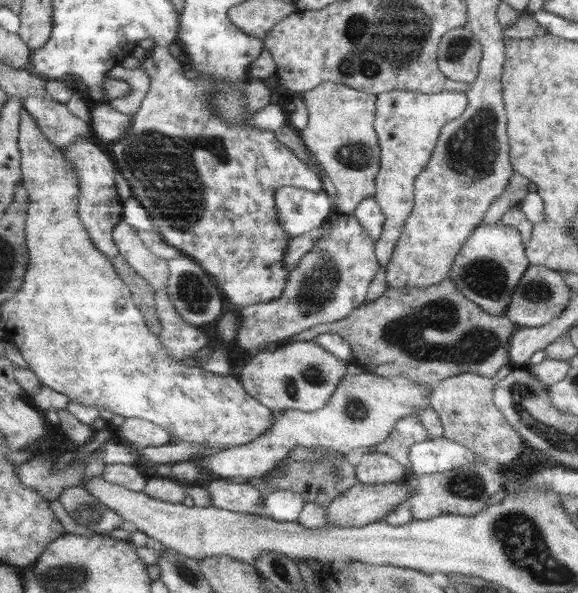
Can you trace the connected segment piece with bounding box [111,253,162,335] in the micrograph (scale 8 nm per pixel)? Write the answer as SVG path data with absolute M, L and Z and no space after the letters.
M118 253L111 260L119 278L128 285L132 293L132 300L142 313L146 325L150 327L150 331L158 335L162 325L157 315L154 288L140 274L137 274L122 254Z

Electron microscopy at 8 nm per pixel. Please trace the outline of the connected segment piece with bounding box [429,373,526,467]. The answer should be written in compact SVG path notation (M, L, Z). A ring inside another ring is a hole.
M474 373L457 374L445 378L434 390L432 389L429 400L430 407L438 413L444 427L442 436L464 445L497 467L512 462L526 445L493 402L495 382L494 379Z

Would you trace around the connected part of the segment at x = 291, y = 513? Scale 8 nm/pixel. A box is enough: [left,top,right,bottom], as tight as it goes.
[263,490,305,522]

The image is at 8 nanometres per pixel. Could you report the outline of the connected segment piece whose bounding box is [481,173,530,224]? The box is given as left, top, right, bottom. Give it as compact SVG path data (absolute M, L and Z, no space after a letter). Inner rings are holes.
M514 173L510 178L508 186L506 186L506 190L490 204L490 208L482 217L481 222L484 222L484 224L499 224L502 215L508 209L516 206L526 196L528 186L530 186L530 181L525 176Z

